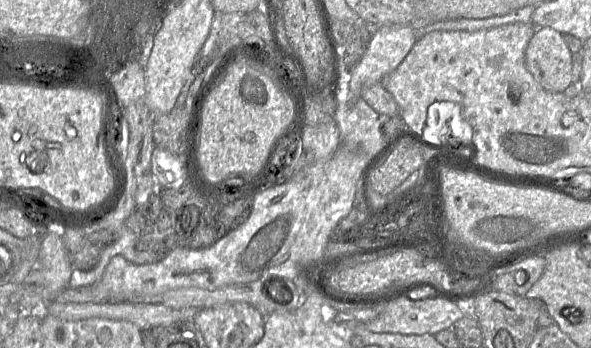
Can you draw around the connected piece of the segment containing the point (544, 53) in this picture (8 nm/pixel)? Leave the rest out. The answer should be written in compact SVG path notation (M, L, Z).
M536 27L525 62L536 81L547 91L564 92L574 83L573 54L564 35L550 27Z

